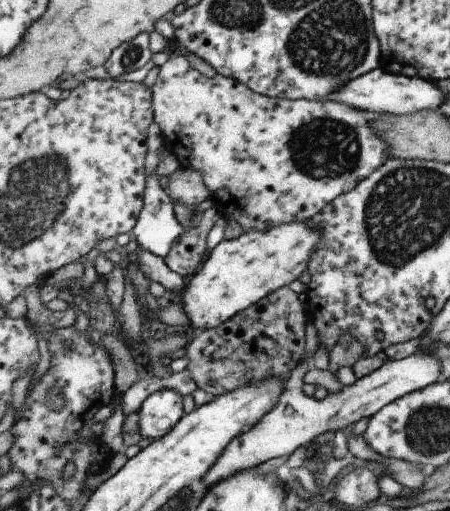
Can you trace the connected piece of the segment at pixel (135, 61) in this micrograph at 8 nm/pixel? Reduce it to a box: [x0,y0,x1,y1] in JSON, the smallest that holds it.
[104,32,153,77]

